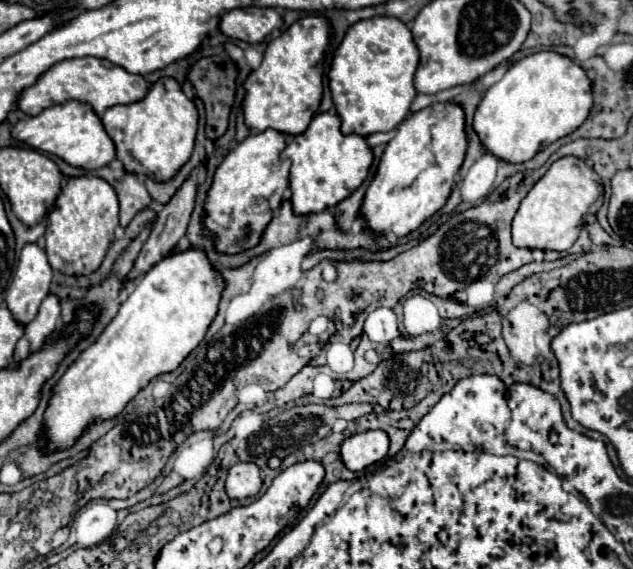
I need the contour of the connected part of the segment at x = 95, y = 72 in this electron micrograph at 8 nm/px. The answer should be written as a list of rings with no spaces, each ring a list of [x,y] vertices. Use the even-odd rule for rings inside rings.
[[[74,58],[74,60],[62,60],[62,62],[54,64],[50,70],[46,70],[44,74],[40,74],[36,84],[32,84],[20,92],[16,104],[28,116],[36,116],[48,106],[62,104],[68,100],[78,100],[78,102],[92,104],[96,114],[102,114],[110,106],[136,102],[140,98],[144,98],[146,92],[148,92],[148,82],[138,74],[130,74],[124,68],[120,68],[108,60]]]

